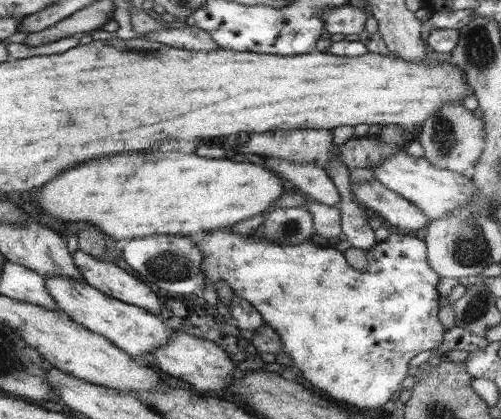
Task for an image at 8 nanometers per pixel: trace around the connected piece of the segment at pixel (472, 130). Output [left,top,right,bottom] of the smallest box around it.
[418,101,485,174]

